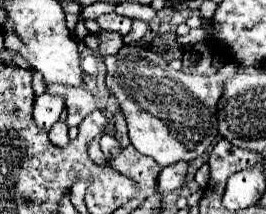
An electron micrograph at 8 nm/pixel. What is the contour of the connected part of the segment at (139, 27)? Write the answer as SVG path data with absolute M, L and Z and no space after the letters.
M134 20L134 26L132 26L130 34L122 36L122 42L124 42L124 44L134 44L134 42L138 42L138 40L146 34L146 30L148 30L148 24L146 24L146 22Z

